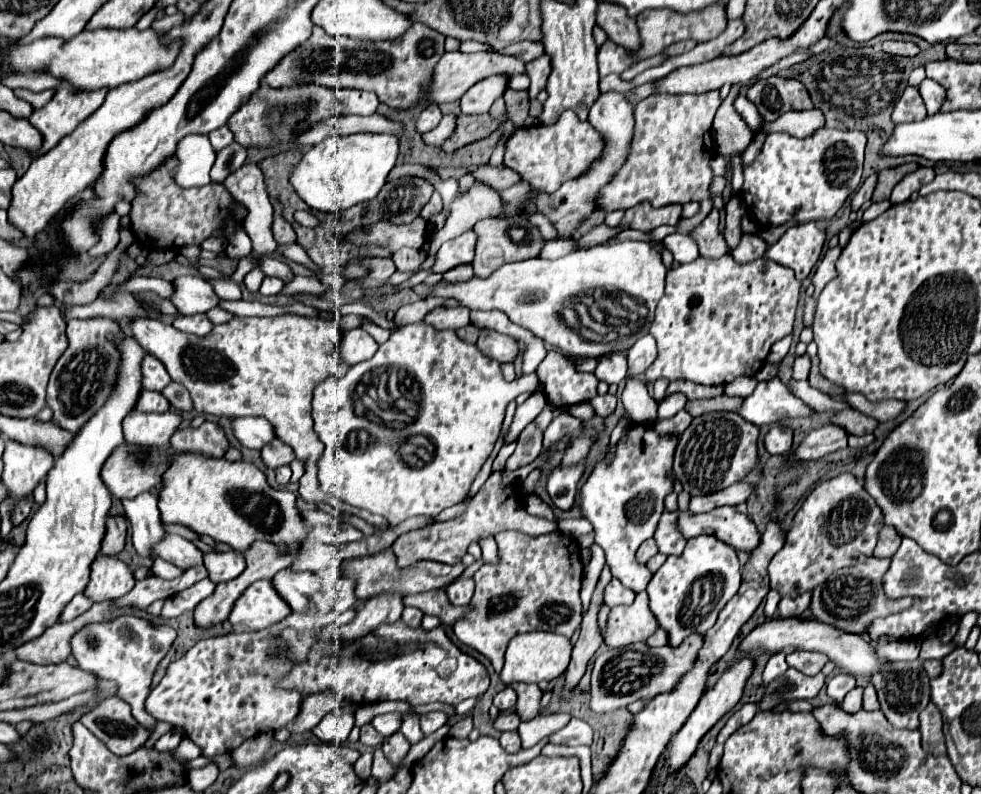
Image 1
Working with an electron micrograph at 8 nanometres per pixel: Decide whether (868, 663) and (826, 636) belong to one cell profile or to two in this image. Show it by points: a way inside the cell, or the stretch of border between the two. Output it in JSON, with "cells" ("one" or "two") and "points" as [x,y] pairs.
{"cells":"one","points":[[846,659]]}

